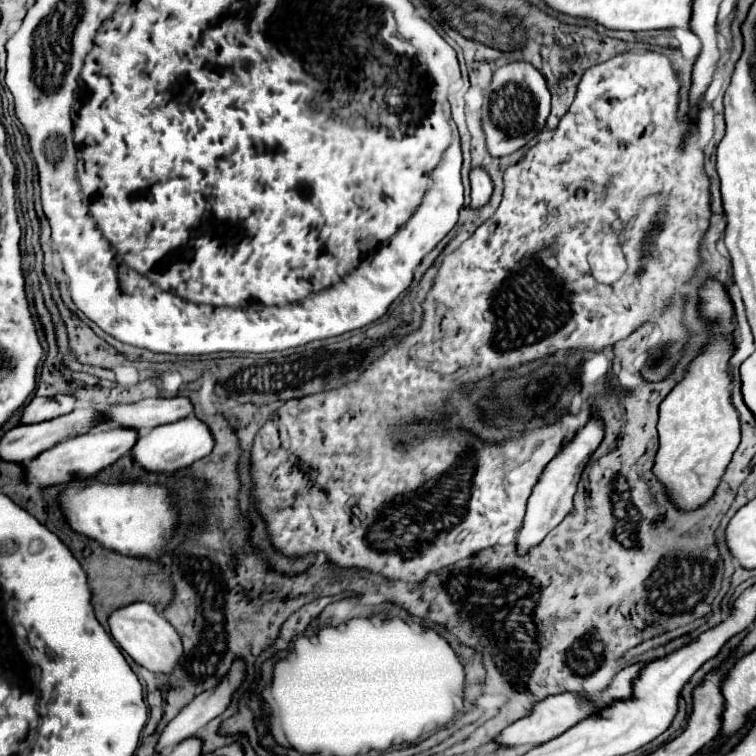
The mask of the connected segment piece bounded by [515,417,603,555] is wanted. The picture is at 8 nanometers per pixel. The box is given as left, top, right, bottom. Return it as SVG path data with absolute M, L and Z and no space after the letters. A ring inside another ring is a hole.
M589 419L587 425L573 437L573 441L569 441L559 455L555 455L555 459L551 459L551 463L547 463L545 473L541 477L541 481L535 485L529 503L527 503L527 515L523 519L523 525L519 529L519 535L515 539L515 549L517 555L525 555L531 547L535 547L539 541L543 541L543 537L555 529L555 525L561 523L561 519L565 519L565 515L571 511L573 507L573 495L577 491L577 483L581 477L581 471L589 459L589 455L599 447L603 439L603 425L599 419Z

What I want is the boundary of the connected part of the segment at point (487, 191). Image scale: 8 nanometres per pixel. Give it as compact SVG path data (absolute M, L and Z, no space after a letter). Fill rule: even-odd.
M481 167L471 169L469 179L471 179L471 207L477 209L489 201L491 193L493 193L493 183L491 183L489 173Z

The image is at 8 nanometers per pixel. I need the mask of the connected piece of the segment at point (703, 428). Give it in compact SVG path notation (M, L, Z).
M709 279L705 287L701 289L701 311L703 315L715 325L715 331L721 333L709 347L701 351L701 355L689 365L687 375L681 383L675 385L675 389L663 399L659 407L659 451L655 455L655 477L667 487L667 495L675 499L675 505L681 511L693 511L703 507L711 495L715 495L719 487L719 479L723 477L723 471L727 469L727 463L731 461L737 445L739 445L739 415L731 403L731 393L729 393L729 357L733 353L731 337L729 333L733 331L731 315L733 315L733 305L723 289L723 285L715 279Z

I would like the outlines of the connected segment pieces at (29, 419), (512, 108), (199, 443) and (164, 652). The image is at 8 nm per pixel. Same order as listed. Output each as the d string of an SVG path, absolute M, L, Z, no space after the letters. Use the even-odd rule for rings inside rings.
M55 395L55 397L33 397L33 401L23 407L19 425L31 425L39 421L49 421L73 411L75 399L71 395Z
M511 63L495 71L493 83L485 93L483 129L487 135L487 149L493 157L511 155L527 145L545 125L551 109L551 93L545 77L529 63Z
M189 415L187 419L179 419L175 423L159 425L143 435L139 435L135 447L131 449L131 459L135 465L145 469L147 473L173 473L177 469L189 467L193 461L203 459L213 449L213 435L203 421Z
M135 601L119 611L113 611L109 615L109 631L111 637L119 643L119 647L139 665L153 673L165 673L171 671L179 659L183 657L181 637L171 627L171 623L157 611L155 605L145 601Z

